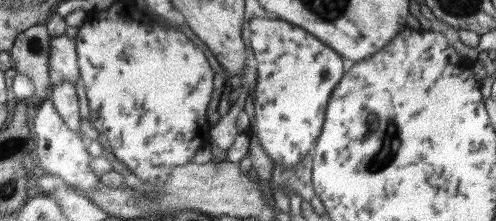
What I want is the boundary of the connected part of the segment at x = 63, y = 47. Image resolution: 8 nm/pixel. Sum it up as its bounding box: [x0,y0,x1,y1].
[49,35,80,87]

